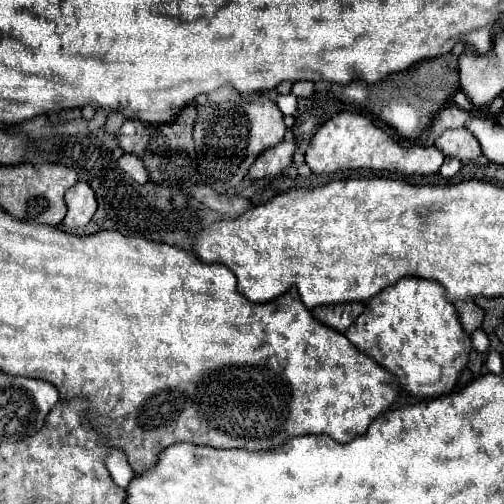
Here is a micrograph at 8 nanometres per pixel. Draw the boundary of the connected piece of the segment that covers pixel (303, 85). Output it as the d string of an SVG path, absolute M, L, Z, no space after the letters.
M302 80L302 82L294 82L292 86L292 94L294 96L310 96L314 92L314 82L308 82L308 80Z

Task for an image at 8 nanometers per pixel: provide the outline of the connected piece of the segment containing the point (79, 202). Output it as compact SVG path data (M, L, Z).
M84 180L74 184L64 194L64 200L66 200L66 206L68 206L68 214L66 214L62 224L66 228L84 228L92 220L96 206L98 206L92 188Z

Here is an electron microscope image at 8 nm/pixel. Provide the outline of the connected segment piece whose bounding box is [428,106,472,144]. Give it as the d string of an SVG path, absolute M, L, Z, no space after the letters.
M450 106L450 108L440 110L438 116L436 116L436 120L432 122L428 144L434 144L432 140L438 138L448 128L462 128L462 126L466 126L470 122L470 118L472 118L472 114L466 112L466 110L462 110L462 108L458 108L458 106Z

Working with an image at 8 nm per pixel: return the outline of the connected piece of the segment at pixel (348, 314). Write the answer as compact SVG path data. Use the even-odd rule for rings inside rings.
M350 302L350 304L338 304L338 306L316 306L312 308L312 314L326 326L344 332L348 326L364 312L362 302Z

